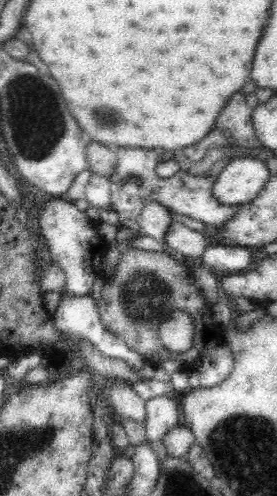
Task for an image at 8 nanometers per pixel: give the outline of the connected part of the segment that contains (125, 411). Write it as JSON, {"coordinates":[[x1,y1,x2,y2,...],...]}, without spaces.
{"coordinates":[[120,380,108,382,108,391,111,400,113,416,107,416,109,420,120,423,122,418,135,420,140,424,146,424,146,401,142,400,132,384,126,384]]}

